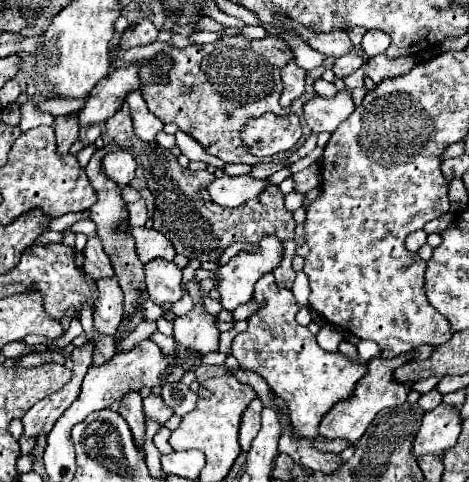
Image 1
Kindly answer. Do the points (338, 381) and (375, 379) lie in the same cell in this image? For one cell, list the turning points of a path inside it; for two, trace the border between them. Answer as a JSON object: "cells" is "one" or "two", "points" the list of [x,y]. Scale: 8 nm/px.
{"cells":"two","points":[[319,437],[319,427],[324,416],[338,402],[343,402],[352,396],[358,380],[366,375],[367,363]]}

